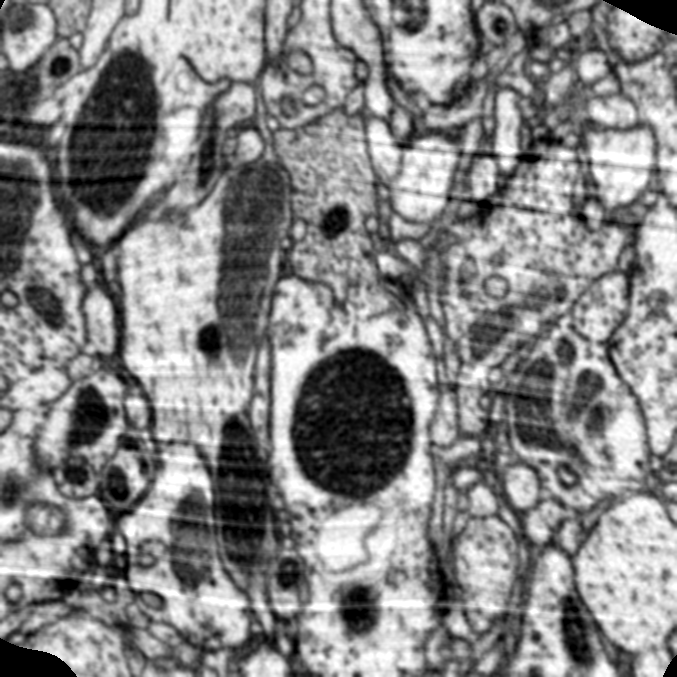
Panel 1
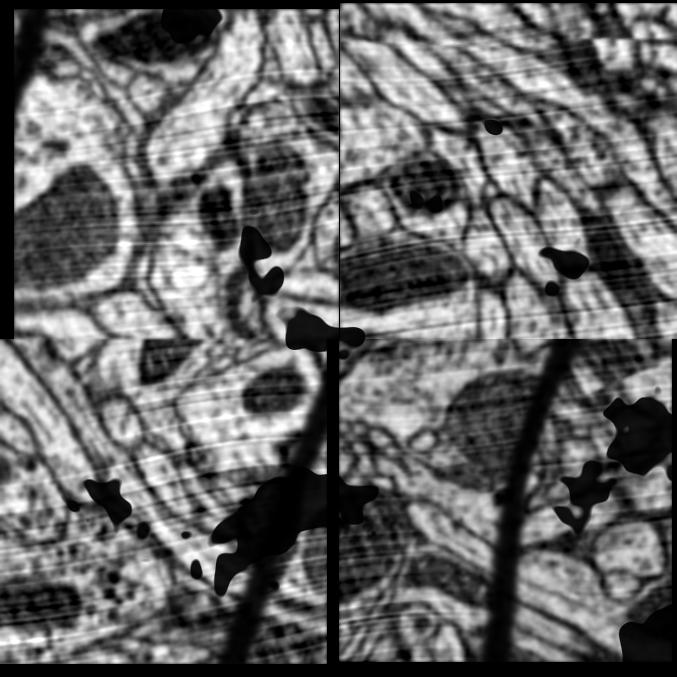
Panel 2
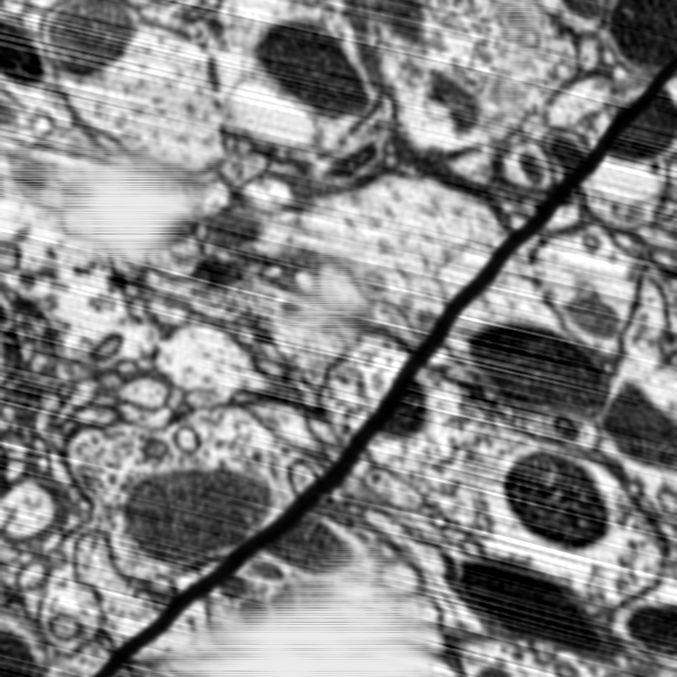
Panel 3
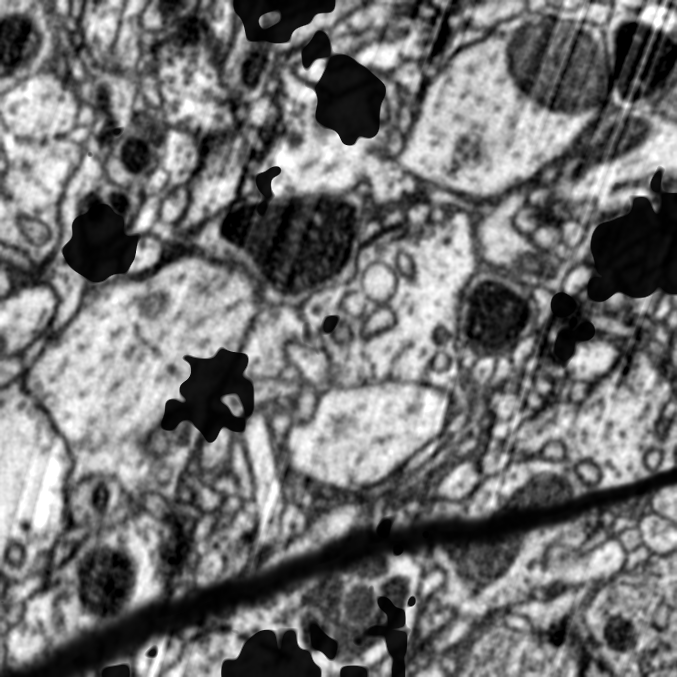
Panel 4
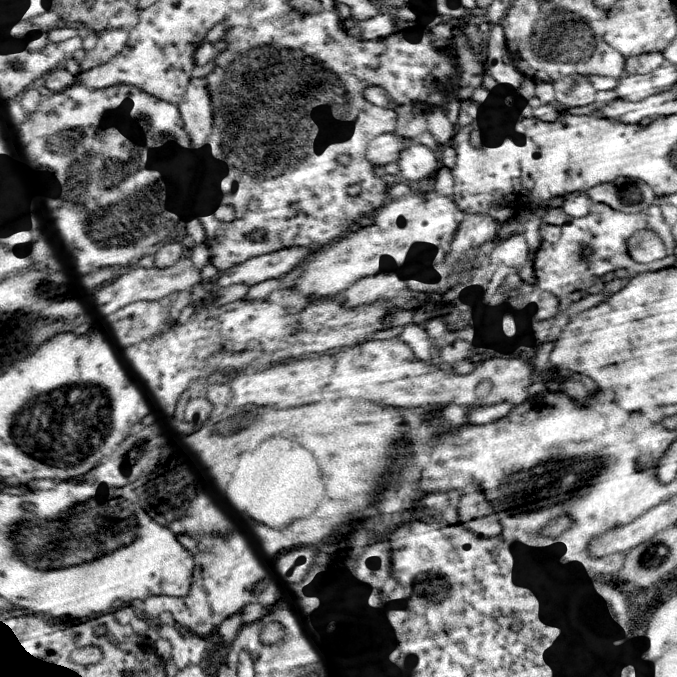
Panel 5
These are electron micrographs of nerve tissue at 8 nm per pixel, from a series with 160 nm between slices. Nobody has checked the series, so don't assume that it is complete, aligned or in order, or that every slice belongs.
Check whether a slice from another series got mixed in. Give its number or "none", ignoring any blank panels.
2

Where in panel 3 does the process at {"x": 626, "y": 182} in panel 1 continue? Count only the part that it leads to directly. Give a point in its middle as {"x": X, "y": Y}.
{"x": 25, "y": 510}

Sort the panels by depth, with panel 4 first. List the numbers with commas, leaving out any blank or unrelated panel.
4, 5, 3, 1

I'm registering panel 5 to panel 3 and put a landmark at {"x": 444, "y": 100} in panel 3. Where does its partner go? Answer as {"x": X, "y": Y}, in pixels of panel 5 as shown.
{"x": 463, "y": 581}

